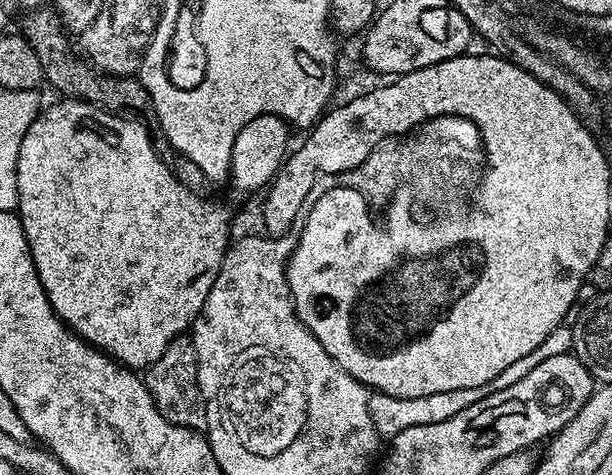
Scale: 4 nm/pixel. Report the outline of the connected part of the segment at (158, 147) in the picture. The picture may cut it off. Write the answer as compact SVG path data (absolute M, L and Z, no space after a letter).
M36 19L36 23L22 23L22 34L42 64L47 86L50 85L56 89L59 92L58 95L63 98L85 99L107 111L139 117L148 127L149 134L152 136L152 144L157 153L162 157L171 156L174 144L168 138L168 132L160 128L160 116L153 109L151 92L145 89L143 82L135 76L94 76L98 79L80 77L80 65L78 62L72 61L70 57L69 36L66 31L56 31L56 27L61 24L63 23L59 20L52 23L52 27L48 27L48 19Z

